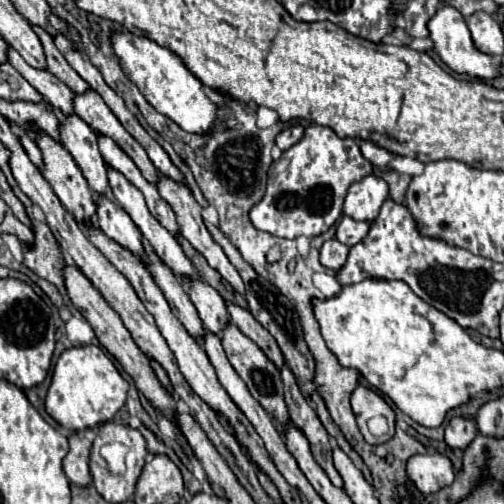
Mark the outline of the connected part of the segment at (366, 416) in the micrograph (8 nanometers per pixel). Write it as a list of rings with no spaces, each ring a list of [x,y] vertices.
[[[358,384],[356,390],[352,392],[350,404],[352,404],[352,412],[356,416],[358,428],[360,428],[362,436],[364,436],[364,440],[368,444],[382,444],[382,442],[390,440],[390,436],[394,434],[394,430],[388,430],[382,436],[374,436],[370,432],[370,428],[368,428],[368,420],[376,418],[376,416],[384,416],[386,422],[388,422],[388,426],[390,428],[394,426],[394,412],[392,412],[392,408],[386,404],[386,400],[378,392],[374,392],[374,390]]]

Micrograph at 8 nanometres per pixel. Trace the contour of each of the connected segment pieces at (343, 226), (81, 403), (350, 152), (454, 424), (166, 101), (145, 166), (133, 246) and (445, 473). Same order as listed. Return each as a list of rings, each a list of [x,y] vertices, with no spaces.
[[[342,216],[338,228],[336,228],[336,240],[340,240],[346,246],[358,244],[370,230],[370,222],[358,222],[350,216]]]
[[[72,346],[64,350],[54,366],[52,384],[46,396],[46,412],[62,426],[72,430],[96,428],[116,416],[124,406],[128,382],[120,376],[108,354],[98,346]]]
[[[310,124],[302,140],[272,162],[266,196],[250,210],[250,220],[258,230],[280,238],[318,236],[340,218],[350,184],[366,174],[372,174],[372,164],[360,154],[354,138],[338,138],[334,130]]]
[[[454,418],[446,426],[446,438],[444,438],[444,442],[450,448],[464,450],[474,440],[474,436],[476,436],[476,430],[474,430],[474,422],[472,420]]]
[[[128,30],[112,32],[110,46],[120,60],[122,72],[130,82],[134,82],[144,98],[164,116],[174,120],[182,130],[196,134],[210,134],[216,126],[216,106],[202,90],[200,80],[176,58],[168,48],[158,46],[154,40],[140,38]]]
[[[86,90],[82,94],[74,94],[74,112],[88,124],[92,126],[96,132],[110,136],[140,168],[142,176],[148,182],[156,182],[156,168],[150,162],[148,154],[144,152],[144,148],[126,132],[126,128],[118,122],[118,118],[114,116],[114,112],[106,106],[106,102],[102,100],[102,96],[94,90]]]
[[[98,198],[98,226],[108,238],[116,240],[120,246],[128,248],[138,258],[142,258],[144,244],[140,230],[112,198]]]
[[[438,452],[416,454],[408,460],[408,476],[420,492],[432,494],[454,482],[454,466]]]

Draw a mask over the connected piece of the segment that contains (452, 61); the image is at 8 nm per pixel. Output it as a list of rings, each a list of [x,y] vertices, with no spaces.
[[[442,4],[434,16],[428,20],[428,38],[434,44],[434,52],[440,56],[440,60],[450,66],[454,72],[458,74],[468,74],[468,76],[478,76],[478,78],[492,78],[498,76],[500,70],[496,66],[492,66],[490,56],[482,54],[474,48],[472,38],[470,38],[470,30],[462,18],[462,14],[450,6],[450,4]]]

